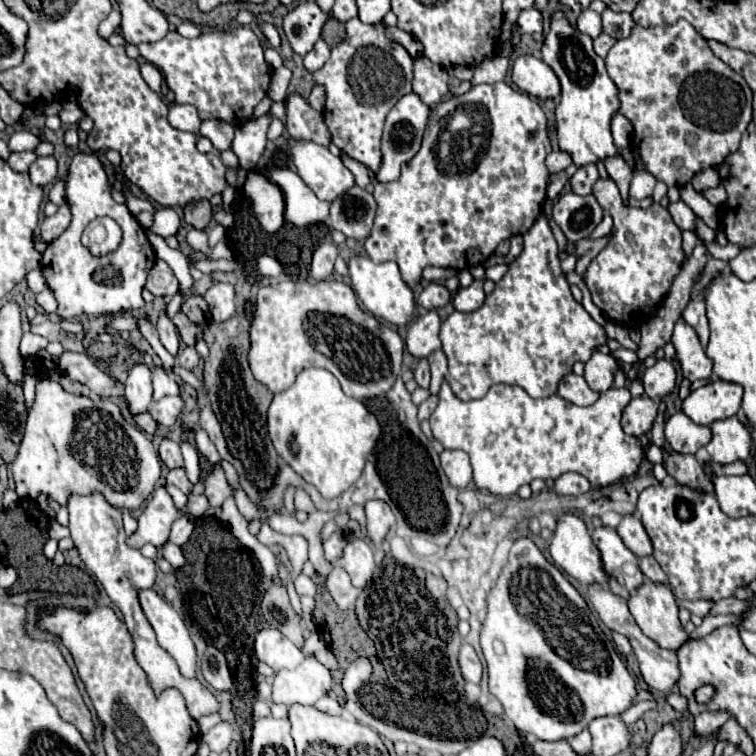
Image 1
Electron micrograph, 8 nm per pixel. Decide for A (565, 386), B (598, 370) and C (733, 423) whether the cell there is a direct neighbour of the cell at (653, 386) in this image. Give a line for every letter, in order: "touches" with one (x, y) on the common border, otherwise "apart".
A: apart
B: apart
C: apart

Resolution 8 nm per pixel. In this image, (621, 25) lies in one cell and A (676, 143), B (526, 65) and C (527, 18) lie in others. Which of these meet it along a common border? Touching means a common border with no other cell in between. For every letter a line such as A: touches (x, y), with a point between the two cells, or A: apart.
A: touches (628, 33)
B: apart
C: apart

